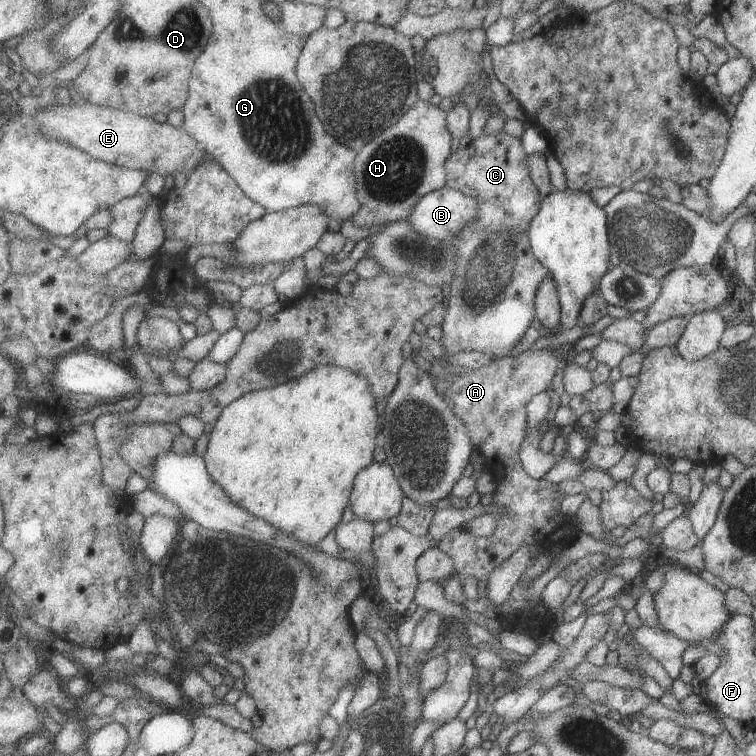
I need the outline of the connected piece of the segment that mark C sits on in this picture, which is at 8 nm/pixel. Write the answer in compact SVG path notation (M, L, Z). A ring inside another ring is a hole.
M504 130L498 133L482 134L465 146L459 146L446 160L448 187L475 197L480 204L480 214L475 223L468 225L456 235L454 240L458 250L456 279L452 282L448 300L445 322L442 328L442 339L439 344L444 347L442 359L460 352L479 351L488 355L503 356L509 354L525 336L527 328L534 326L536 320L536 296L540 280L549 275L548 269L537 262L530 239L532 220L540 210L542 198L532 179L532 164L525 152L520 138L507 134ZM495 198L497 206L505 208L501 224L495 225Z

